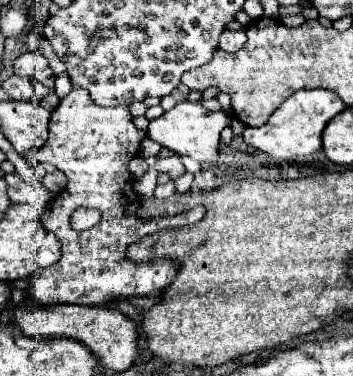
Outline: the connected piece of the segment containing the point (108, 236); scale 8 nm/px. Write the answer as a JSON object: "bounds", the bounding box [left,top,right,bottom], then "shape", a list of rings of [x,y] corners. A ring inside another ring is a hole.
{"bounds":[29,88,177,304],"shape":[[[73,88],[49,118],[49,138],[33,152],[35,162],[49,162],[67,176],[65,190],[43,212],[43,224],[63,244],[59,262],[39,270],[29,278],[31,298],[39,304],[73,302],[73,304],[107,304],[115,296],[149,296],[169,286],[177,274],[175,260],[131,262],[125,260],[127,246],[139,240],[139,226],[147,224],[135,216],[139,198],[133,192],[129,160],[137,156],[140,142],[147,132],[135,128],[127,106],[103,108],[97,106],[87,90]],[[77,208],[97,208],[101,212],[99,224],[89,230],[75,232],[71,228],[71,214]]]}

